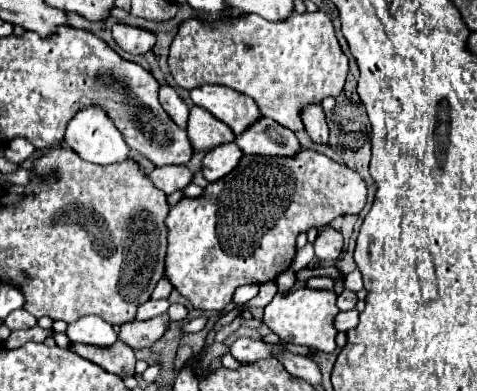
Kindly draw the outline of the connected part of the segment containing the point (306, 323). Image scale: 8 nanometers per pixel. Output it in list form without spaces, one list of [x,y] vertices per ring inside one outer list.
[[[301,286],[299,290],[293,290],[287,296],[273,298],[271,304],[265,306],[263,322],[283,342],[311,346],[321,352],[333,352],[337,348],[337,342],[335,342],[335,336],[337,336],[335,316],[337,314],[339,314],[339,308],[337,308],[335,290],[311,290],[311,288]]]

